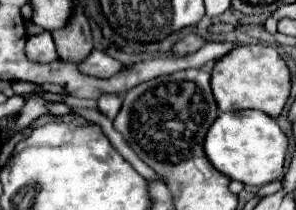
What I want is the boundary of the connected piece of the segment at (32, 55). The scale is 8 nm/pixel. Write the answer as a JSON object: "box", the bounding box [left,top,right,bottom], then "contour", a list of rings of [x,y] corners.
{"box":[25,31,59,63],"contour":[[[49,31],[29,37],[27,45],[25,45],[25,55],[27,55],[27,59],[33,59],[35,63],[53,63],[59,59]]]}

